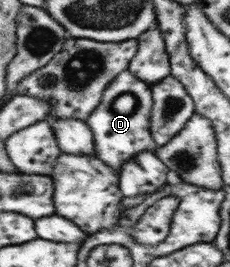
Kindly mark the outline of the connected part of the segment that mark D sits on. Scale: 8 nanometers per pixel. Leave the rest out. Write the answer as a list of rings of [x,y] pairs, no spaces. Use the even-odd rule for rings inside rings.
[[[128,70],[118,74],[111,84],[105,87],[101,102],[86,120],[93,133],[95,157],[103,160],[107,166],[119,170],[131,156],[139,152],[153,152],[158,147],[150,129],[151,98],[152,90],[149,84],[145,84]]]

